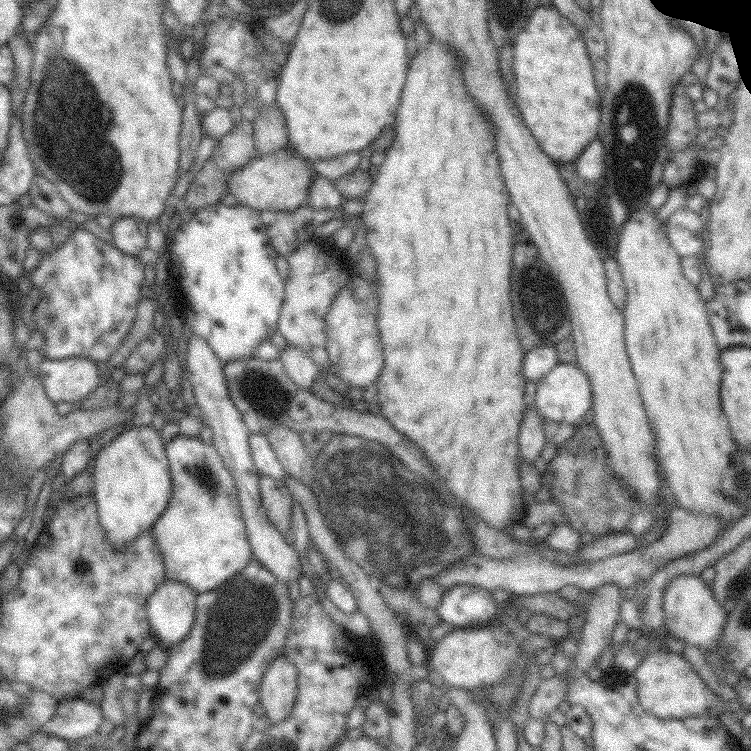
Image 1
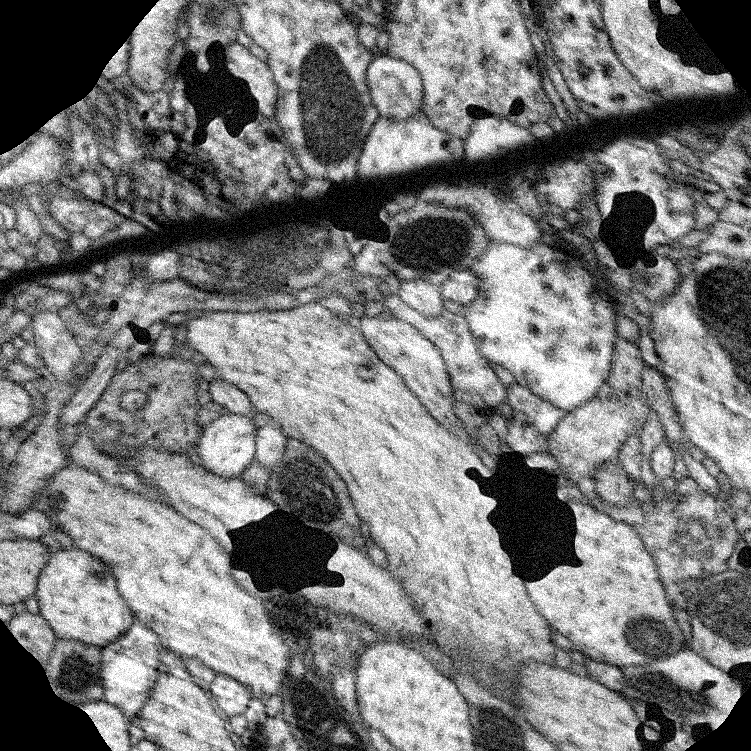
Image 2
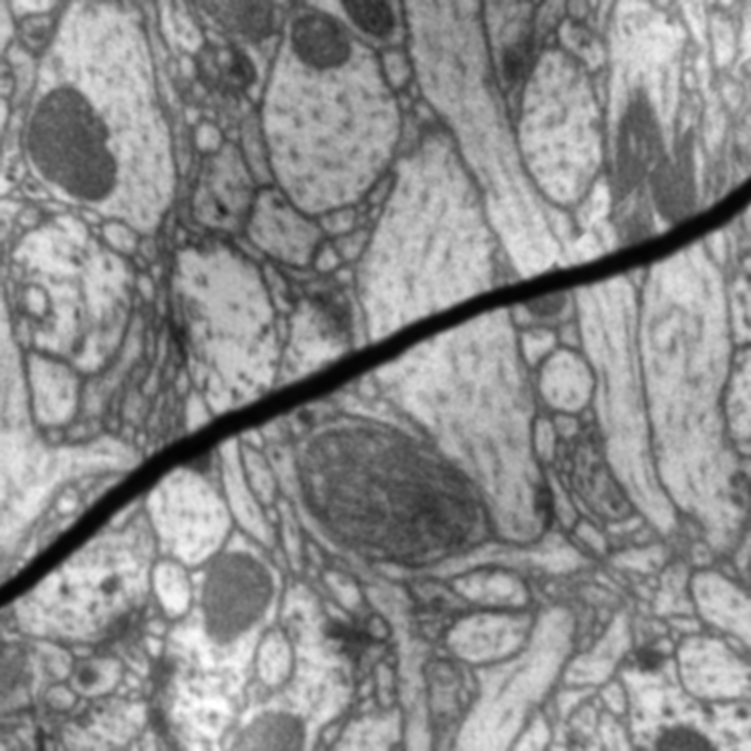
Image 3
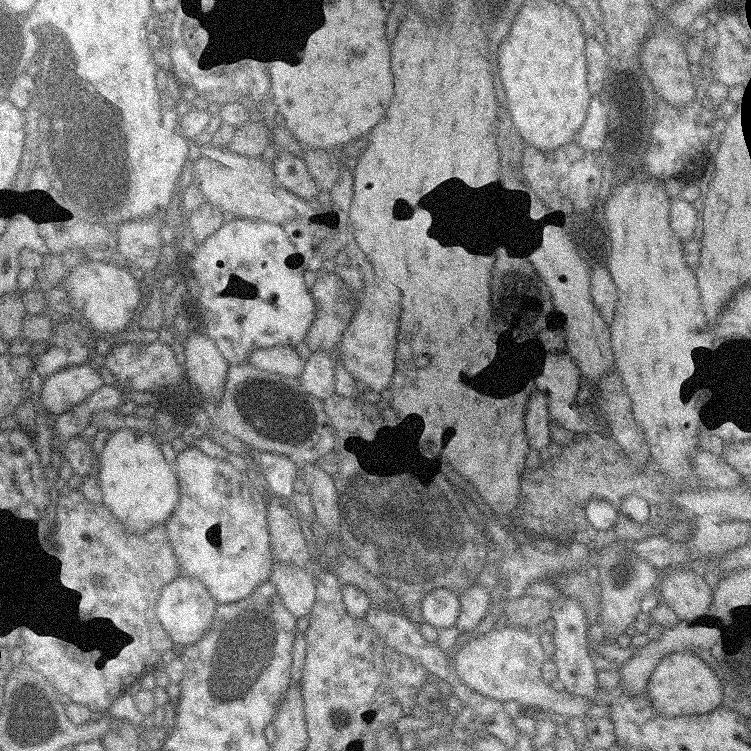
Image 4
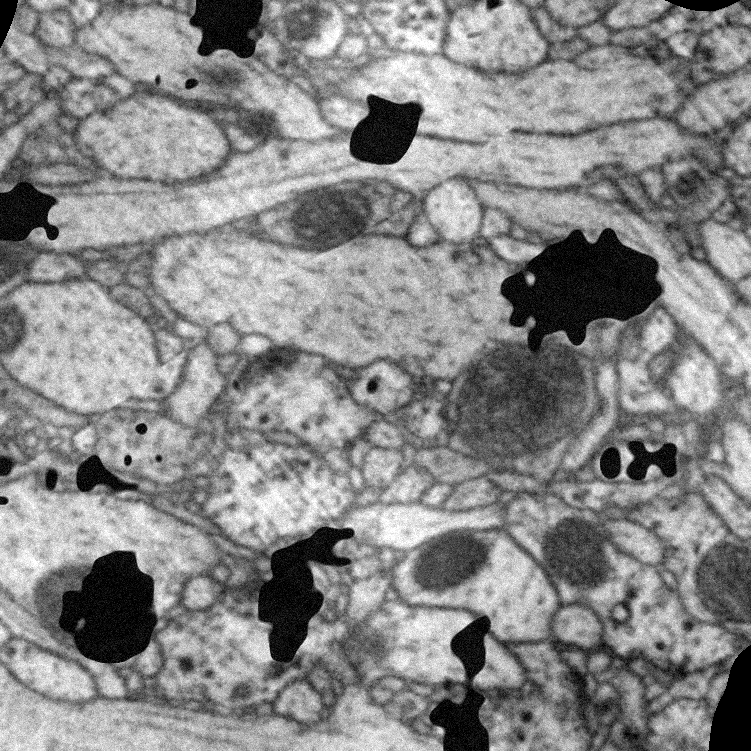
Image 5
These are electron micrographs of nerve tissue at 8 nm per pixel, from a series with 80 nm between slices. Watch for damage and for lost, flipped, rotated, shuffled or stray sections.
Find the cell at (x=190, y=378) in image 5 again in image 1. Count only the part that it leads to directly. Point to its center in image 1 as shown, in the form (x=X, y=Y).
(x=277, y=182)

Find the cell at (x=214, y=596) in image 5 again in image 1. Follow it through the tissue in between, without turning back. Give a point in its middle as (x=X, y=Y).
(x=130, y=236)

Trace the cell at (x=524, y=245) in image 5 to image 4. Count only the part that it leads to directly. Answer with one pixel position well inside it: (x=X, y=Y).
(x=537, y=421)

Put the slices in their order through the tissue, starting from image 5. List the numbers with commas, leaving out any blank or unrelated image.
5, 3, 1, 2, 4

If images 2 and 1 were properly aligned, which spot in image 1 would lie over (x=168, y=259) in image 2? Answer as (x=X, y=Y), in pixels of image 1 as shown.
(x=470, y=573)

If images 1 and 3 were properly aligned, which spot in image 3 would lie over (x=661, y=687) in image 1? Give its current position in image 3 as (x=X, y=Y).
(x=699, y=668)

